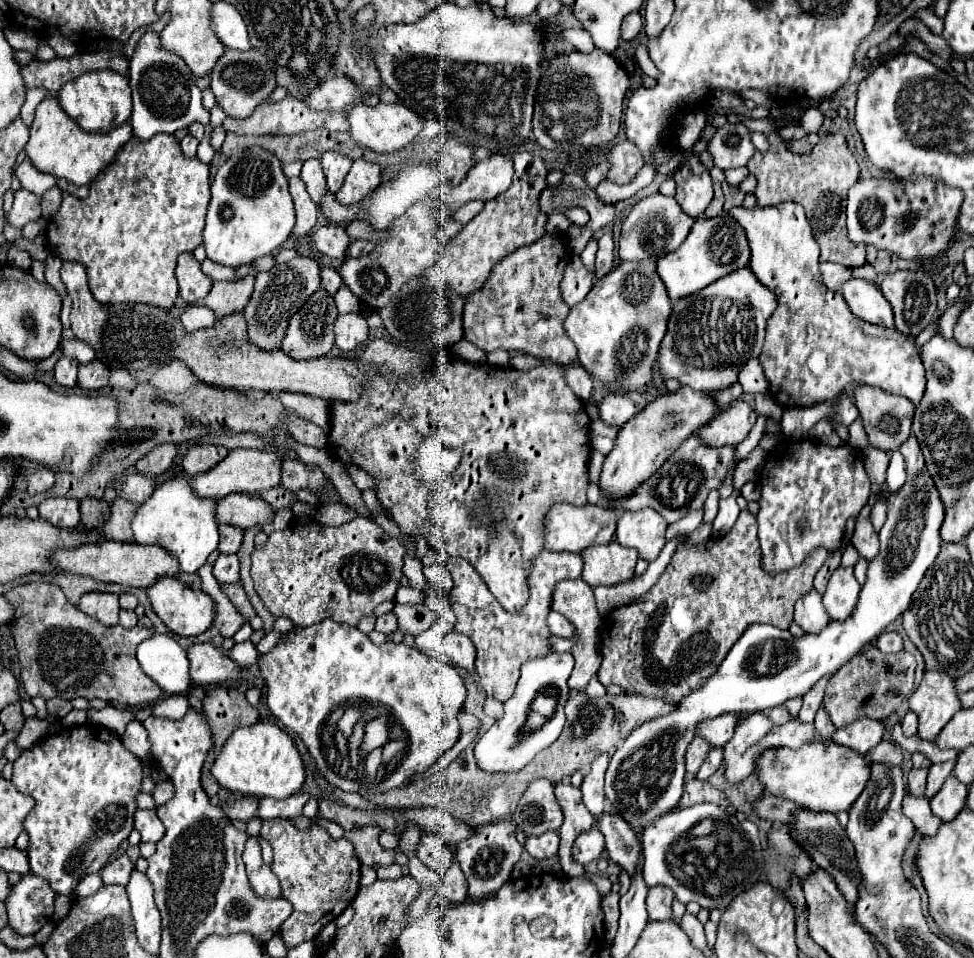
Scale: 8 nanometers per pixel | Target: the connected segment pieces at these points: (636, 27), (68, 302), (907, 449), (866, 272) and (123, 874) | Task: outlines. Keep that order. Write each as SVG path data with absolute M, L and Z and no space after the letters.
M630 13L624 17L624 23L622 23L622 39L624 41L632 41L638 37L638 33L642 31L642 17L640 13Z
M66 293L62 300L62 309L60 313L60 319L63 328L70 328L70 313L72 307L72 297Z
M914 433L902 443L900 453L902 453L904 459L906 459L906 471L908 471L908 473L920 473L920 471L922 471L922 467L924 467L924 457L922 457L920 443L918 443L918 439L914 437Z
M864 263L864 265L860 265L860 267L854 267L852 269L852 277L858 277L858 279L866 279L866 281L876 281L876 269L872 267L872 265L868 265L868 263Z
M124 853L124 855L116 857L114 861L110 861L108 865L104 865L102 871L100 871L100 875L102 875L104 885L126 885L128 879L130 879L132 869L134 869L134 863Z

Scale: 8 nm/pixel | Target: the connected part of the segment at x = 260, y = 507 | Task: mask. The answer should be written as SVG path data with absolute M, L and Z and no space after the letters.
M230 493L218 501L218 523L226 525L242 525L248 527L262 527L274 519L274 509L256 495L248 493Z

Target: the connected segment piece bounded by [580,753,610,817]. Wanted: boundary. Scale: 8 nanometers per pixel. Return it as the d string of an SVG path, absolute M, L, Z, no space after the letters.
M604 753L600 755L592 767L590 767L590 773L584 775L584 783L582 783L582 799L584 799L584 805L588 807L588 811L592 815L600 815L604 813L606 809L606 795L604 795L604 773L606 773L606 765L610 761L610 755Z

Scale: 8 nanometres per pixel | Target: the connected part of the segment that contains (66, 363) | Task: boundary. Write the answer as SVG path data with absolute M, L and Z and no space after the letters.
M62 355L54 367L54 377L60 385L64 387L74 387L76 385L76 373L78 373L78 363L72 357Z

